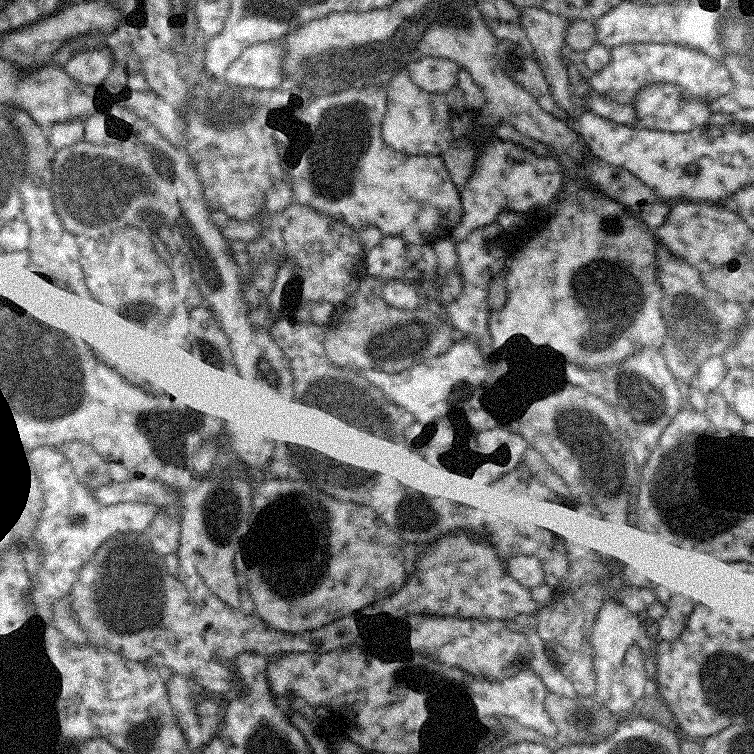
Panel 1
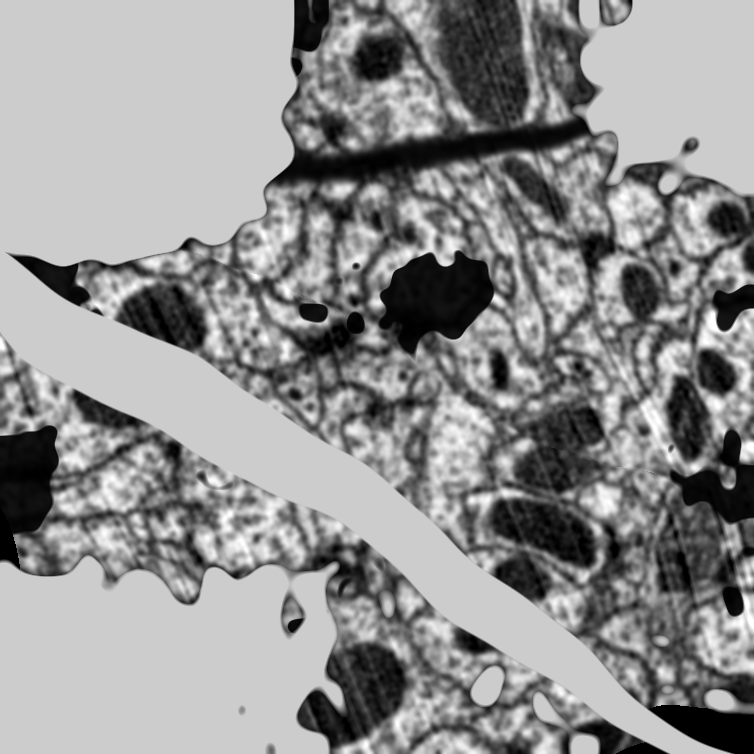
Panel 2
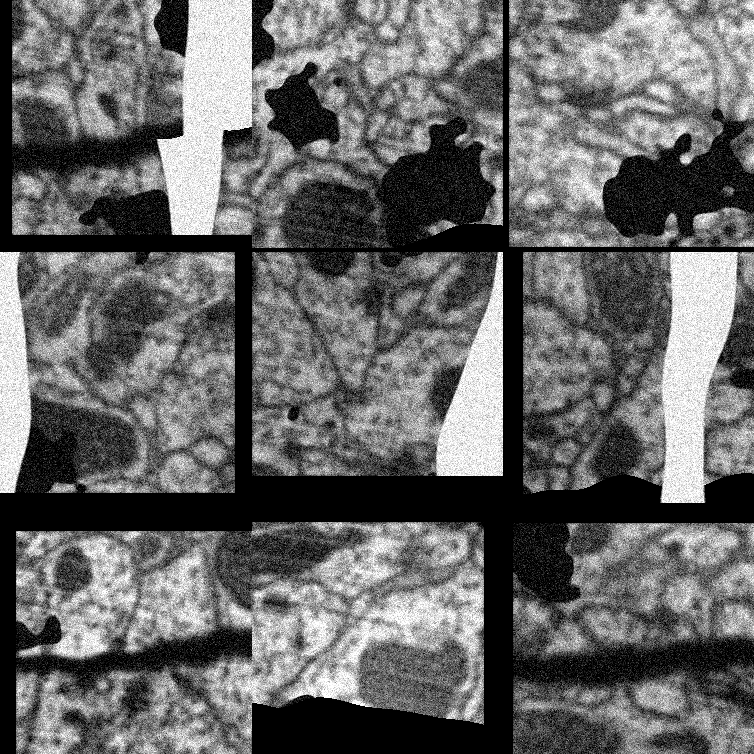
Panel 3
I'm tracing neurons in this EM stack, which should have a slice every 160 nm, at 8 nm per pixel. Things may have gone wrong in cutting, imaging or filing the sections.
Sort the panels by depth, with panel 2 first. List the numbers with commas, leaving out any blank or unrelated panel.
2, 3, 1

